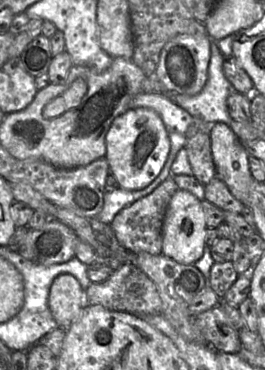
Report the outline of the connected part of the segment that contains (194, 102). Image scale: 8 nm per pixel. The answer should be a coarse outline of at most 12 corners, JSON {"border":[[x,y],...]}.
{"border":[[211,39],[208,79],[196,95],[170,95],[194,118],[233,120],[227,98],[238,92],[223,72],[224,56]]}

